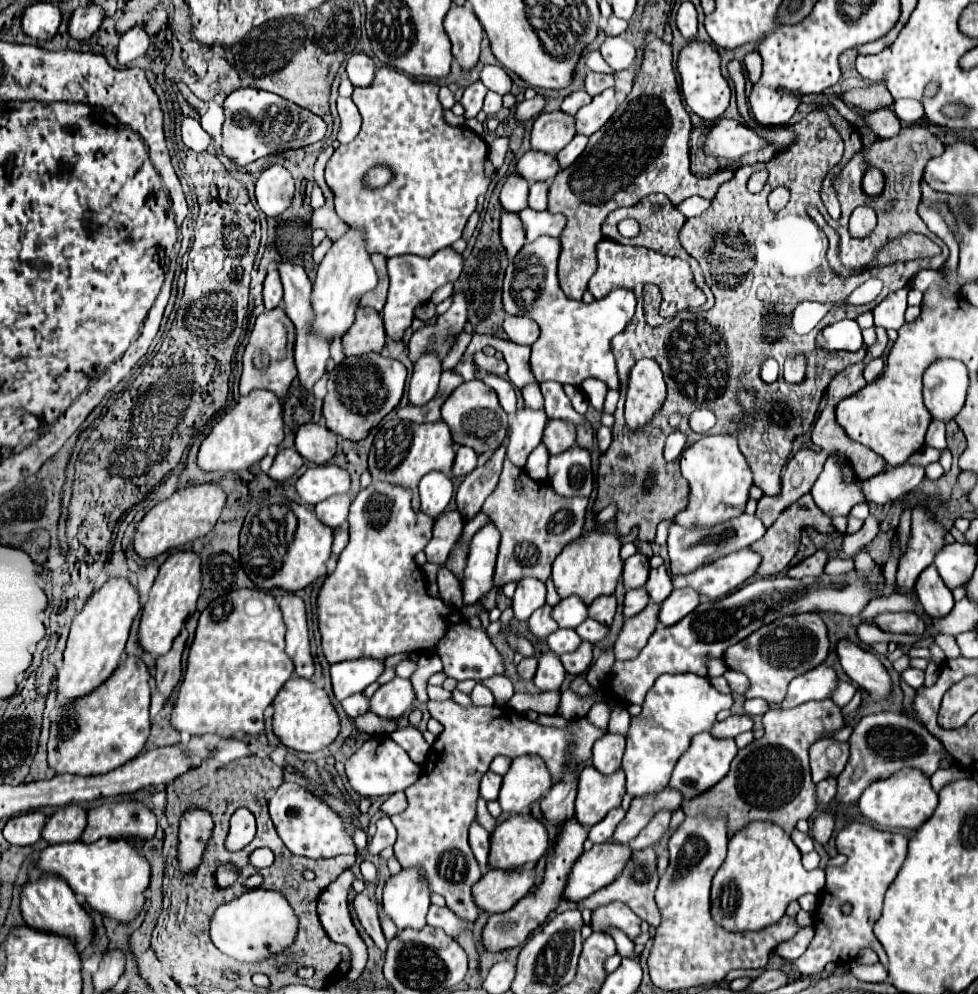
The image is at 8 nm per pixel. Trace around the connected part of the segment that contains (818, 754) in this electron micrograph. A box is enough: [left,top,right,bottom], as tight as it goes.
[809,739,849,784]

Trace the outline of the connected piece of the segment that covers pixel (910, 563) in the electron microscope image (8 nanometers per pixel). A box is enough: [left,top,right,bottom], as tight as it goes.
[897,509,943,589]

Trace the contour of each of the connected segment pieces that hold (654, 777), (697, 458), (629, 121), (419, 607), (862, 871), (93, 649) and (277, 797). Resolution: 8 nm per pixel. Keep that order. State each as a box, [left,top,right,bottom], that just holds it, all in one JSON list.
[[623,673,733,797],[675,429,753,525],[547,33,733,299],[317,481,503,681],[783,823,907,975],[57,579,139,703],[269,783,356,859]]

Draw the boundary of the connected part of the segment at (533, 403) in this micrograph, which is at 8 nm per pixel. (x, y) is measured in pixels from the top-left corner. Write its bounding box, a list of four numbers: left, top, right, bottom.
[521,385,543,409]

